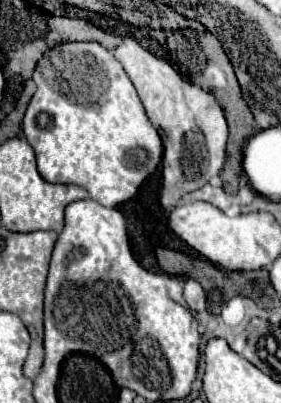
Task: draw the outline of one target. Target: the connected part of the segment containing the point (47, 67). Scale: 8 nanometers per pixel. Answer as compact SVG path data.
M62 42L44 52L32 80L38 90L28 104L22 130L36 152L40 176L48 182L82 186L88 190L90 198L102 206L114 208L130 200L140 184L156 170L162 158L162 140L136 96L132 80L128 80L128 74L114 58L112 50L96 42Z

